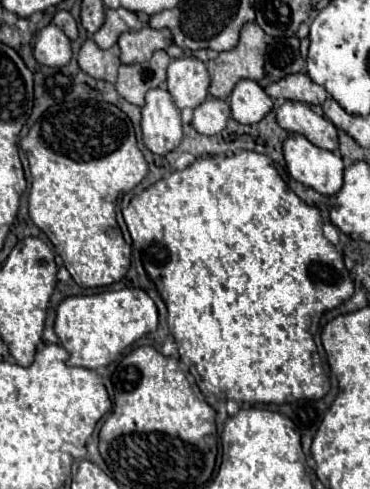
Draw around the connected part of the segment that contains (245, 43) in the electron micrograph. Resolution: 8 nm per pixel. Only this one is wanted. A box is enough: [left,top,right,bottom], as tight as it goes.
[208,23,266,99]

